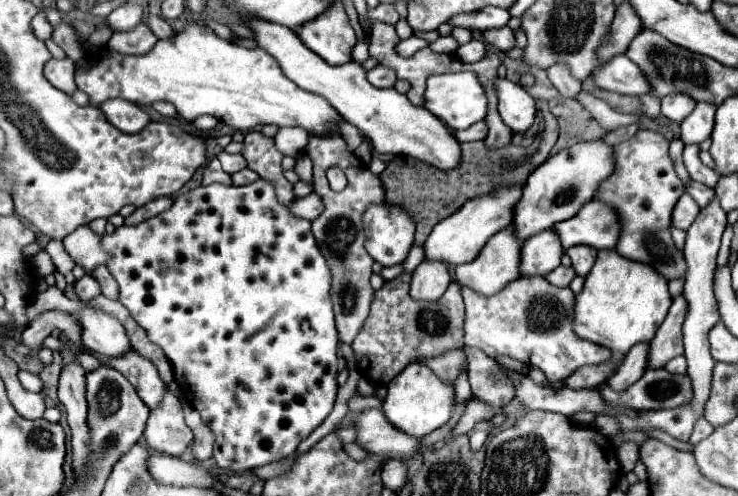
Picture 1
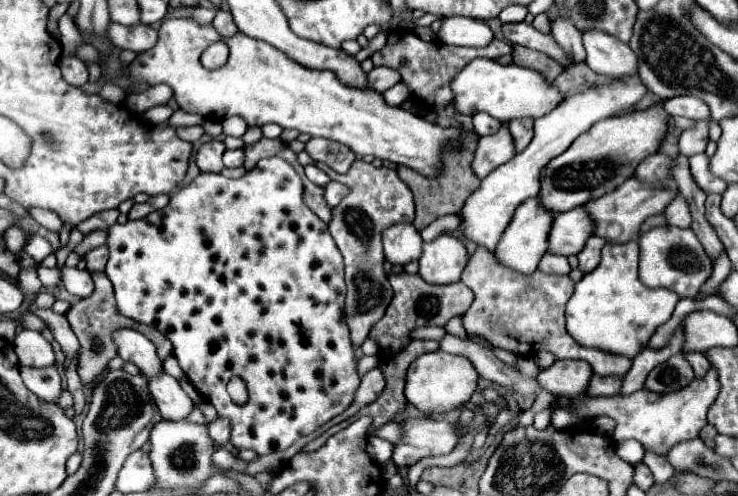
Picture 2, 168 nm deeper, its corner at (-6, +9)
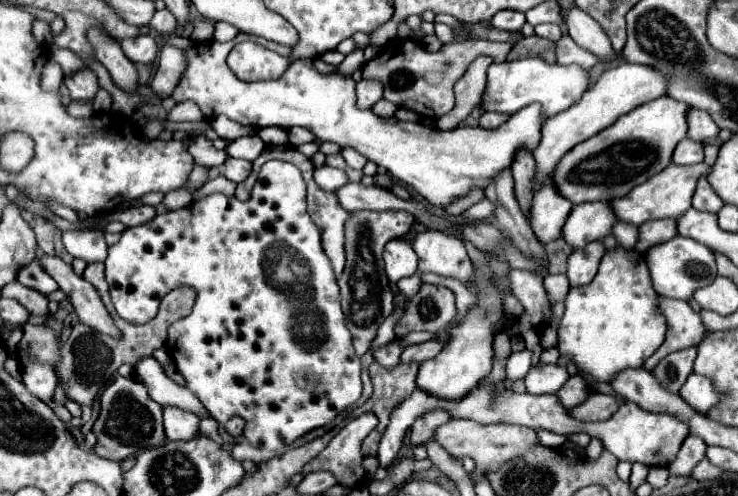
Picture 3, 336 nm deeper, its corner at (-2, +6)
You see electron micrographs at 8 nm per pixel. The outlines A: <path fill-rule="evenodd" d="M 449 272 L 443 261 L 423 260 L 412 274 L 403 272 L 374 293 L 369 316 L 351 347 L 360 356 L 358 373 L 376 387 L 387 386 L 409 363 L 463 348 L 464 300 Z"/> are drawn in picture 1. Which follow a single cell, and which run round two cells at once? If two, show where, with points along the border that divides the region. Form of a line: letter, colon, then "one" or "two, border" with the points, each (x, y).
A: two, border (411, 274), (409, 294), (418, 300), (435, 300), (442, 295), (452, 281)

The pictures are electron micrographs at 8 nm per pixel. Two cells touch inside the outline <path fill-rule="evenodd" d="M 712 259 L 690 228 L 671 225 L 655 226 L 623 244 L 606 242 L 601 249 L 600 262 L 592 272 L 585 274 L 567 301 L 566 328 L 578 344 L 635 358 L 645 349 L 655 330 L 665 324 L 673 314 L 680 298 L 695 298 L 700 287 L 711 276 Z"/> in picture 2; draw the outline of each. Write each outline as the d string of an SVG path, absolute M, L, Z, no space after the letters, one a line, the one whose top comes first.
M671 225L655 226L640 233L637 237L639 248L638 274L649 288L667 288L680 298L695 298L700 287L711 276L712 259L700 244L690 228L679 228Z
M638 239L623 244L606 242L601 249L600 262L592 272L585 274L577 284L574 292L567 301L565 316L566 328L578 344L605 350L615 354L635 358L641 350L645 349L655 330L665 324L673 314L675 306L680 300L679 295L667 288L649 288L640 279L638 274L639 248Z

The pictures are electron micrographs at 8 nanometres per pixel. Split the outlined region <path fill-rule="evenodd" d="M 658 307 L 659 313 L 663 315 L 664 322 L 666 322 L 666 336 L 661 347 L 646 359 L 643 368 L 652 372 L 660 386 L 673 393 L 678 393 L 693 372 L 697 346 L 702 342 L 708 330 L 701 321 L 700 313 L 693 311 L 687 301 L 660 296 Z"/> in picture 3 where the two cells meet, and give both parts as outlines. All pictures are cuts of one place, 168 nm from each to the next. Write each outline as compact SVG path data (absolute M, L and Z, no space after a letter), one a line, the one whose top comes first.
M660 296L658 307L666 322L666 336L661 347L648 357L643 365L643 368L650 372L656 369L665 356L698 346L708 332L701 321L700 313L693 311L687 301Z
M697 346L675 351L658 363L652 375L658 380L660 386L678 393L693 372L696 357Z

